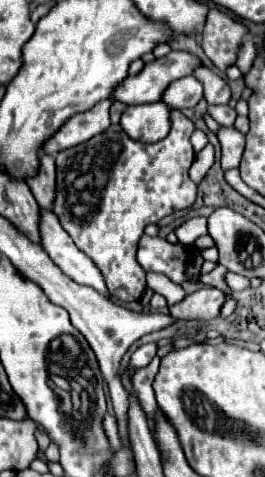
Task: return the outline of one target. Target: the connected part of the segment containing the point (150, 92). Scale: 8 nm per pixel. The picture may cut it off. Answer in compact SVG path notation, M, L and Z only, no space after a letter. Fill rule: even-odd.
M169 52L165 58L145 64L137 76L127 76L127 80L113 90L111 98L127 106L159 102L167 84L191 74L197 66L201 66L201 60L193 54Z

